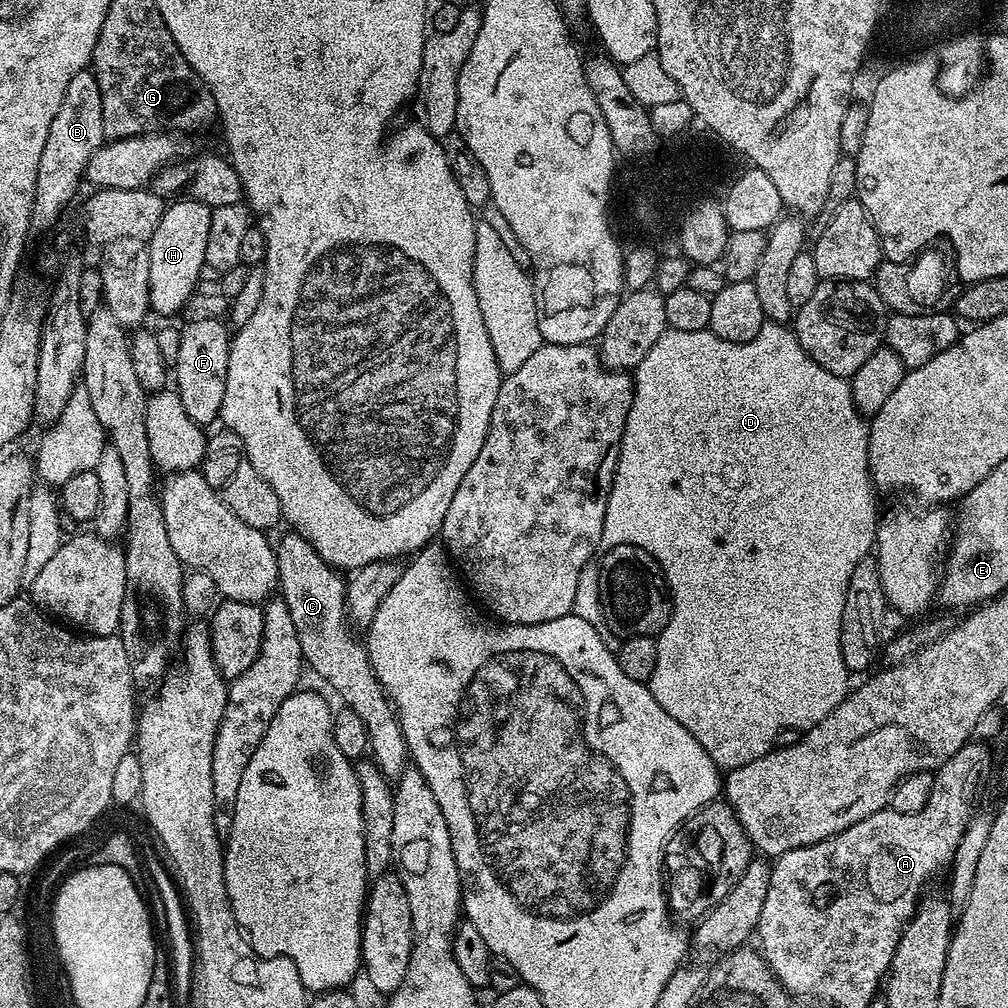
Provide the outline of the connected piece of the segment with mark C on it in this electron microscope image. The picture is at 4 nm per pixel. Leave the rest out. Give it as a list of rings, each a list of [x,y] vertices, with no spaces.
[[[288,530],[280,541],[275,541],[274,547],[280,579],[278,592],[290,610],[294,630],[298,630],[305,665],[313,668],[344,699],[343,707],[354,710],[354,714],[366,722],[371,759],[376,761],[384,776],[398,778],[410,764],[406,738],[396,710],[374,674],[367,647],[356,641],[355,631],[348,632],[347,583],[341,569],[328,564],[295,530]]]

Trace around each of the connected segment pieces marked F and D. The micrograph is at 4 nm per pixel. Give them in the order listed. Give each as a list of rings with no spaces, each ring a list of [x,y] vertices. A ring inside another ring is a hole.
[[[200,318],[197,324],[183,325],[180,328],[182,347],[174,365],[174,391],[180,396],[182,405],[194,423],[208,426],[221,419],[226,394],[226,374],[228,359],[232,349],[230,328],[220,318]],[[228,328],[229,332],[228,332]]]
[[[765,322],[762,330],[750,342],[726,342],[726,338],[718,338],[711,330],[669,330],[654,342],[650,354],[642,358],[642,362],[634,370],[634,402],[630,406],[630,414],[626,418],[626,426],[620,443],[620,453],[616,463],[616,481],[612,483],[610,498],[606,502],[606,518],[602,522],[601,545],[605,549],[614,546],[629,544],[646,550],[660,564],[664,571],[664,581],[668,583],[668,591],[672,598],[672,616],[660,635],[655,637],[658,650],[658,662],[654,666],[654,674],[647,682],[648,689],[654,694],[658,706],[670,714],[677,722],[682,722],[698,742],[702,742],[702,750],[710,754],[710,758],[721,770],[731,770],[738,766],[746,766],[746,762],[754,762],[754,758],[762,758],[772,751],[779,731],[798,728],[807,730],[814,727],[826,714],[834,711],[850,691],[850,673],[846,662],[842,662],[842,646],[840,645],[840,631],[842,630],[842,614],[846,606],[846,586],[850,586],[850,574],[854,574],[854,566],[862,562],[873,551],[876,543],[876,526],[878,511],[876,512],[876,496],[872,475],[868,473],[868,426],[869,421],[856,409],[852,401],[852,386],[845,377],[830,374],[830,370],[822,370],[806,350],[798,342],[795,331],[788,324],[774,324]]]

